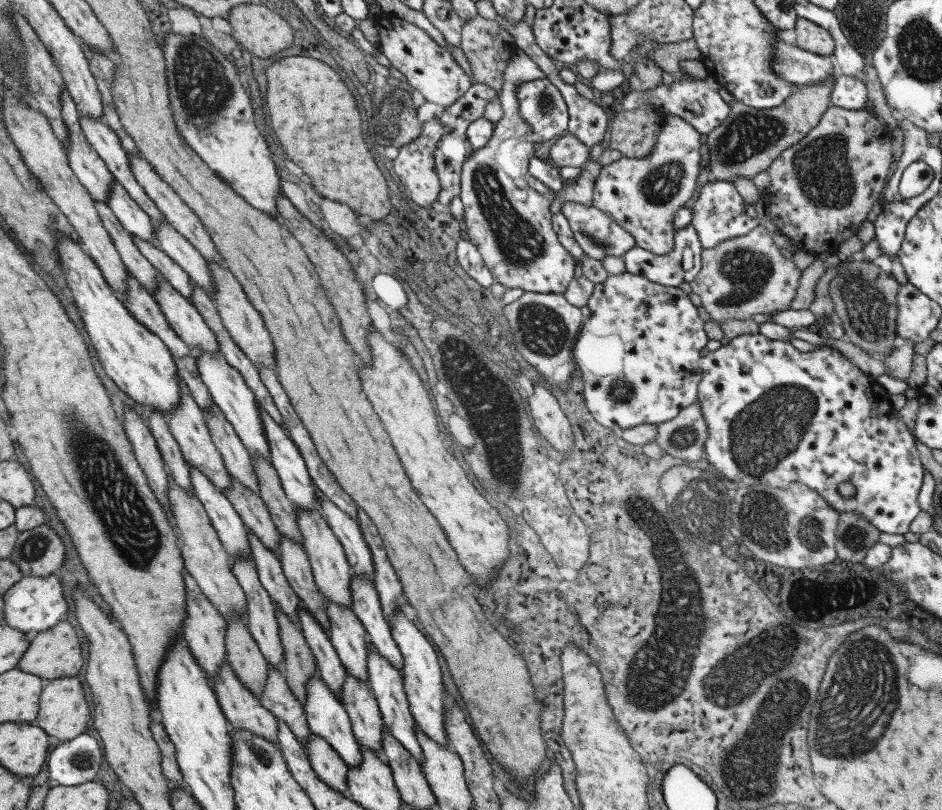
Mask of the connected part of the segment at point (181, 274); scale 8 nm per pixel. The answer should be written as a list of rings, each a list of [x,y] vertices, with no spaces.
[[[132,234],[131,237],[138,250],[157,269],[160,278],[168,281],[174,287],[174,290],[177,290],[191,302],[193,283],[186,271],[179,264],[176,264],[163,250],[160,250],[157,245],[146,242]]]

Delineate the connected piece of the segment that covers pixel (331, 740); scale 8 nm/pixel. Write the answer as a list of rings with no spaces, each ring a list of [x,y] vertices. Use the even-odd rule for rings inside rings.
[[[318,672],[313,677],[310,677],[307,682],[307,697],[303,709],[305,710],[309,730],[312,733],[324,738],[349,767],[361,765],[362,753],[359,747],[360,744],[354,736],[345,706],[338,700],[334,692],[328,688],[325,680]]]

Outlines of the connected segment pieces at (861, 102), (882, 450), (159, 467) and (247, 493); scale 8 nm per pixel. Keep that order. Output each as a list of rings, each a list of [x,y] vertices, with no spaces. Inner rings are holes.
[[[838,74],[832,93],[830,93],[830,107],[838,106],[844,110],[861,110],[867,105],[867,86],[862,80],[852,76]]]
[[[760,333],[744,334],[730,339],[725,346],[722,345],[714,352],[701,357],[701,369],[703,377],[698,385],[697,402],[706,421],[708,433],[704,443],[704,457],[722,477],[739,485],[770,485],[774,488],[786,488],[791,482],[802,482],[815,490],[830,506],[836,508],[839,514],[844,511],[856,511],[862,519],[874,525],[881,533],[904,535],[910,530],[910,524],[921,512],[918,497],[925,475],[925,468],[916,446],[917,438],[913,436],[907,424],[897,416],[886,389],[856,367],[841,351],[828,345],[818,345],[813,351],[800,352],[789,341],[773,341]],[[848,481],[851,481],[857,490],[852,499],[842,497],[837,489],[840,482]]]
[[[124,407],[124,428],[128,432],[128,438],[134,446],[136,458],[148,478],[148,484],[154,492],[154,496],[158,498],[158,502],[164,508],[164,514],[167,519],[174,525],[172,508],[168,498],[169,474],[165,469],[165,462],[162,458],[157,442],[154,440],[153,434],[143,421],[144,416],[137,414],[132,407]]]
[[[233,477],[225,497],[233,504],[247,530],[280,558],[280,534],[261,497]]]

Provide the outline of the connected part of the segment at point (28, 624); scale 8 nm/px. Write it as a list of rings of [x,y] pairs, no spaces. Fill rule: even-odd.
[[[57,573],[46,577],[24,577],[5,592],[3,599],[4,618],[2,621],[24,633],[44,632],[64,620],[68,612],[68,602],[64,597],[64,590]]]

